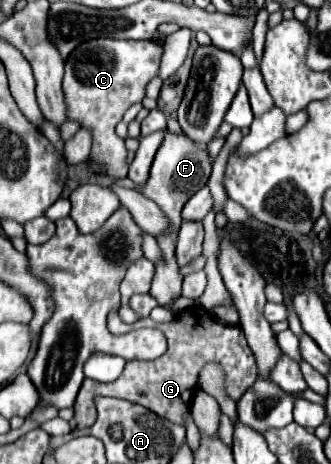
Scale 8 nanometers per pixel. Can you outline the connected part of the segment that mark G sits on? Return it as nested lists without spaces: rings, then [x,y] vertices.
[[[116,308],[114,312],[108,314],[108,328],[112,330],[112,334],[124,334],[124,332],[130,332],[136,328],[158,328],[164,332],[164,336],[168,340],[168,350],[156,360],[128,360],[122,376],[114,382],[102,384],[102,382],[86,378],[82,382],[82,388],[80,388],[76,404],[74,404],[76,414],[70,420],[72,430],[92,426],[92,422],[96,420],[96,410],[94,410],[96,396],[112,396],[112,398],[136,402],[136,404],[142,404],[148,410],[160,414],[162,418],[184,424],[184,414],[188,412],[192,394],[198,386],[198,372],[210,360],[216,360],[222,364],[222,368],[226,372],[226,390],[234,400],[238,400],[242,396],[242,392],[248,386],[252,386],[252,382],[256,380],[256,360],[254,360],[250,346],[246,344],[246,338],[244,338],[244,332],[240,330],[240,326],[220,324],[202,308],[188,308],[186,312],[178,314],[176,320],[170,324],[158,324],[152,318],[140,318],[134,324],[126,324],[126,322],[122,322],[118,310],[120,308]]]

